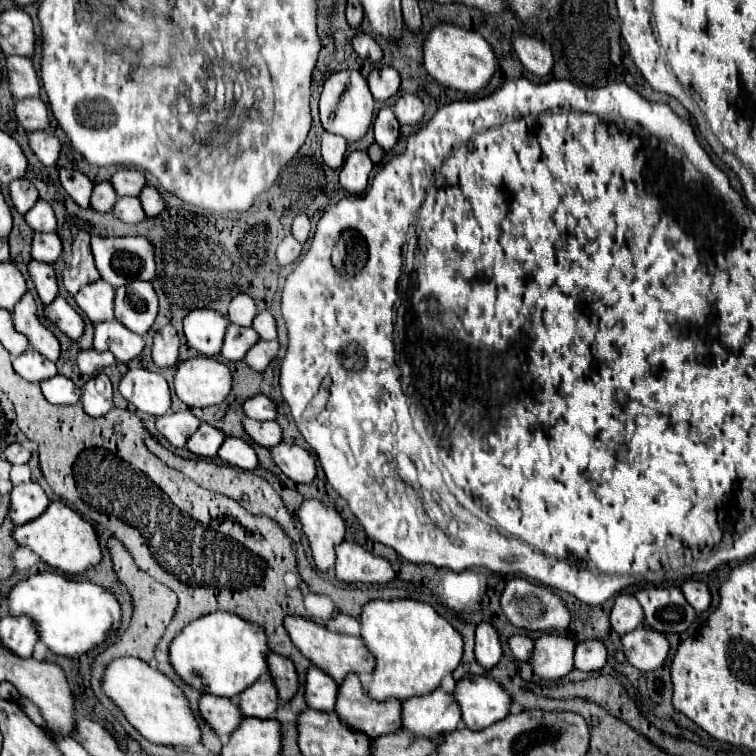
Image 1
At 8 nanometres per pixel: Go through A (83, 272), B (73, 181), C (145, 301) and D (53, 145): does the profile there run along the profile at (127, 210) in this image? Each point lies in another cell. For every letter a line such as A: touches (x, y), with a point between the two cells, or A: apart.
A: apart
B: apart
C: apart
D: apart

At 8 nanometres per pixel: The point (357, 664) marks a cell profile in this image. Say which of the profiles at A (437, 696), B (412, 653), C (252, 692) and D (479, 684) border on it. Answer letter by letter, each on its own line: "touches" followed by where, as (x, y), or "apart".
A: apart
B: touches (373, 656)
C: apart
D: apart

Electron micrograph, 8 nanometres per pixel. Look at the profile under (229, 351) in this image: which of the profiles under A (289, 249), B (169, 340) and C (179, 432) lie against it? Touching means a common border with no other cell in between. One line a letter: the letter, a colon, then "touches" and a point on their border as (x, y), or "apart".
A: apart
B: apart
C: apart

